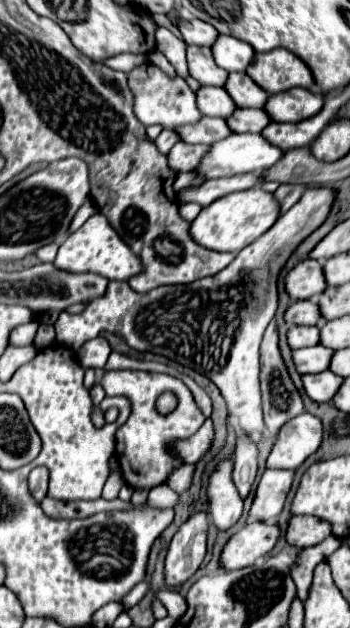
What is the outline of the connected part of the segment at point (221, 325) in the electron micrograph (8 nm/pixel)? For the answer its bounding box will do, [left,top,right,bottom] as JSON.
[54,188,334,436]

